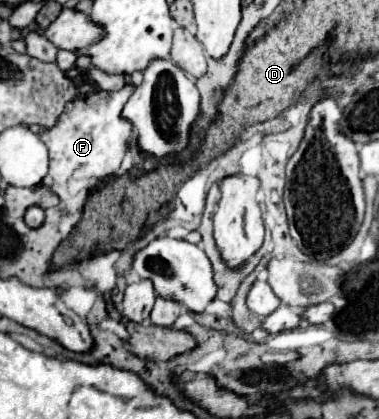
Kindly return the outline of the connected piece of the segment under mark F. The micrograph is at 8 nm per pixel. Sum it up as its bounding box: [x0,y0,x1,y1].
[41,85,133,215]

